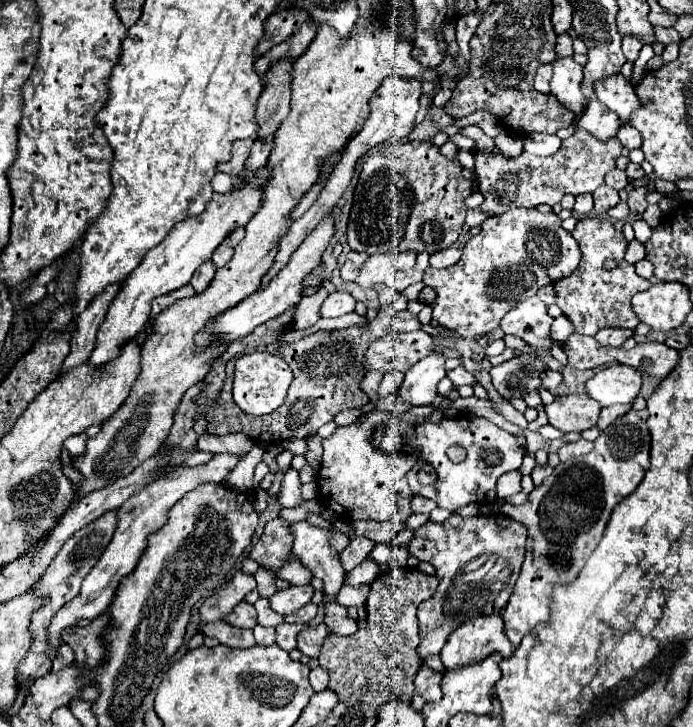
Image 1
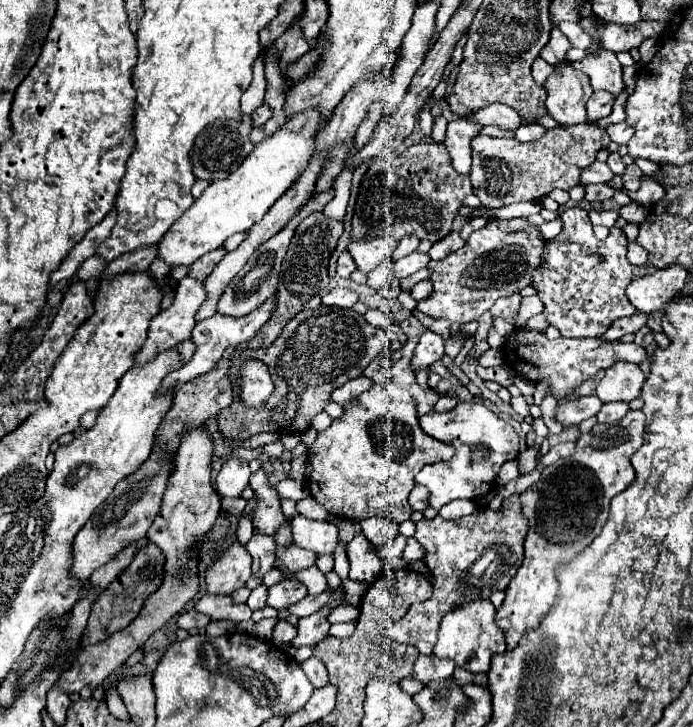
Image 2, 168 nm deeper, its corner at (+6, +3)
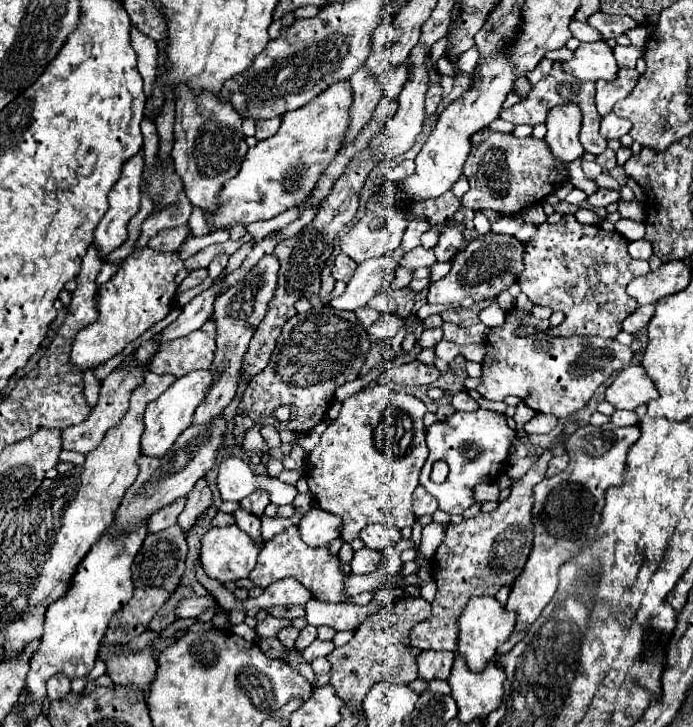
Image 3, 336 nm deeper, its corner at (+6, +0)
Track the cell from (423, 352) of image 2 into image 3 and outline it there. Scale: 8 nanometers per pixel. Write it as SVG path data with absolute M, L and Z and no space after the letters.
M429 328L423 330L421 334L421 348L435 348L435 344L443 338L443 330L441 328Z

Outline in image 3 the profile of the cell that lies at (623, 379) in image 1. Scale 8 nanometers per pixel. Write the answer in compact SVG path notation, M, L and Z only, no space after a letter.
M629 366L619 372L605 394L607 402L611 402L617 410L635 410L637 406L659 398L659 392L651 378L643 372L643 366Z

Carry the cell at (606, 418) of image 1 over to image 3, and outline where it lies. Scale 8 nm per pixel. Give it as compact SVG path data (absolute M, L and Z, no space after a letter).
M617 410L613 416L611 416L611 422L615 426L635 426L639 422L635 410Z

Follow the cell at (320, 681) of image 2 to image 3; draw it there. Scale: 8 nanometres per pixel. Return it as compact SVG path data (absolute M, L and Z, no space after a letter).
M315 658L315 660L311 662L311 668L313 668L315 676L317 676L319 686L329 684L329 676L331 676L331 664L327 662L327 658Z

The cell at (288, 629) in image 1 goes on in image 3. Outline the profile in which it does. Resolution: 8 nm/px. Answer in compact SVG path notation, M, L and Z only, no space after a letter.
M287 626L287 628L283 628L279 634L277 634L277 638L279 638L279 642L285 646L285 648L293 648L293 644L295 644L295 640L297 640L297 634L299 634L299 630L297 628L293 628L293 626Z

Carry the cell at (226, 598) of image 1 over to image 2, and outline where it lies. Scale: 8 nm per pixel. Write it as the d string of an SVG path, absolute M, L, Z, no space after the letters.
M239 543L231 545L209 569L207 569L207 593L231 595L245 587L251 577L251 555Z

